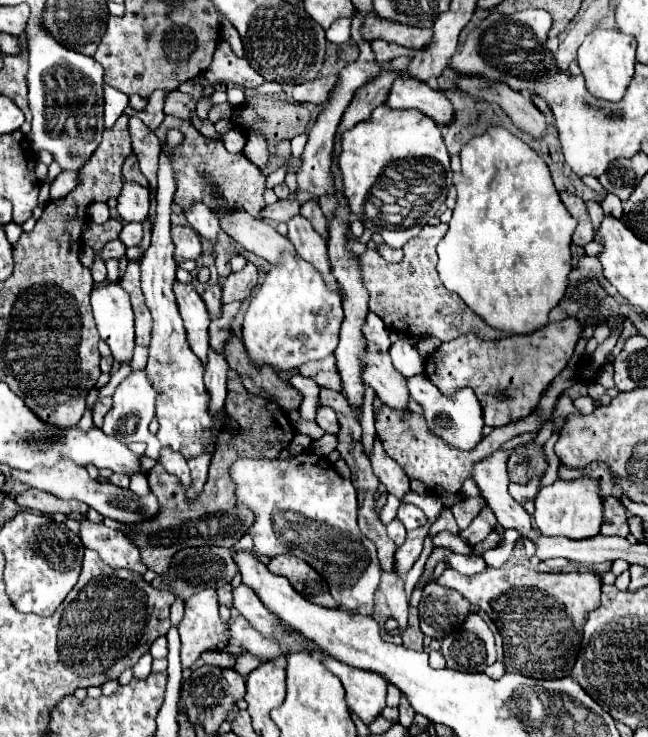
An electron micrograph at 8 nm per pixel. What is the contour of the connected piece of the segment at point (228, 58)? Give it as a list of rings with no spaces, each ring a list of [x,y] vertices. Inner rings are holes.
[[[220,38],[216,52],[214,52],[214,60],[208,68],[208,72],[204,74],[208,82],[232,82],[244,90],[254,90],[256,86],[260,86],[264,82],[264,78],[254,72],[254,68],[250,68],[248,60],[238,58],[230,44]]]

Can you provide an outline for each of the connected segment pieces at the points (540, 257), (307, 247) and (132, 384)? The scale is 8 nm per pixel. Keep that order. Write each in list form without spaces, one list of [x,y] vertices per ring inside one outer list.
[[[488,124],[488,132],[484,132],[482,136],[474,136],[472,140],[468,140],[460,152],[462,158],[462,176],[460,182],[456,182],[456,190],[458,190],[458,198],[456,198],[456,208],[454,208],[454,216],[450,220],[450,230],[446,232],[446,236],[442,238],[442,242],[438,244],[438,274],[442,284],[450,290],[456,292],[478,316],[484,316],[484,320],[492,326],[492,328],[500,328],[506,332],[514,332],[514,334],[526,334],[530,330],[536,330],[540,326],[546,324],[548,320],[548,312],[560,302],[560,298],[564,296],[566,284],[568,284],[568,272],[572,270],[572,256],[570,256],[570,238],[572,232],[576,228],[576,220],[568,214],[568,210],[564,208],[548,166],[544,164],[544,160],[526,144],[522,142],[518,136],[514,136],[512,132],[508,132],[504,126],[500,124]]]
[[[296,214],[292,220],[288,220],[288,240],[292,240],[296,252],[304,256],[304,260],[312,262],[316,270],[322,272],[326,284],[340,292],[330,266],[328,266],[328,252],[326,252],[326,240],[314,232],[314,228],[308,224],[308,220],[300,214]]]
[[[146,368],[142,370],[134,370],[132,374],[128,374],[114,392],[114,406],[112,410],[104,416],[104,426],[102,430],[108,436],[114,436],[116,440],[120,440],[122,444],[132,444],[132,442],[144,442],[146,448],[146,456],[158,460],[158,452],[162,448],[162,444],[148,432],[148,424],[152,422],[152,418],[156,416],[156,388],[152,388],[152,382],[148,380],[148,372]]]

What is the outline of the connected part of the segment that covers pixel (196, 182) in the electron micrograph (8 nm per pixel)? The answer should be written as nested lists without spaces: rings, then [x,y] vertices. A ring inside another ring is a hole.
[[[166,116],[164,122],[160,124],[160,128],[156,130],[156,136],[164,142],[164,136],[166,136],[166,130],[168,128],[178,128],[184,132],[184,142],[174,150],[174,156],[172,156],[172,166],[176,170],[176,180],[178,180],[178,190],[176,190],[176,196],[174,196],[174,202],[180,206],[180,208],[192,208],[192,204],[208,204],[208,208],[212,210],[218,210],[216,216],[220,216],[220,212],[228,212],[228,208],[244,208],[244,212],[248,212],[250,216],[254,216],[256,220],[262,220],[260,214],[264,210],[264,188],[266,188],[266,176],[244,156],[244,154],[232,154],[224,148],[224,142],[222,140],[210,140],[206,136],[202,136],[190,122],[186,120],[180,120],[180,118],[174,118],[174,116]]]

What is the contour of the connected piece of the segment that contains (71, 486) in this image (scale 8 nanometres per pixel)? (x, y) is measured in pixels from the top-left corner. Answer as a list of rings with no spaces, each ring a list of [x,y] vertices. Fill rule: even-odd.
[[[60,462],[54,468],[34,468],[32,472],[12,470],[12,478],[28,484],[30,488],[38,488],[44,492],[50,492],[62,500],[78,500],[94,508],[104,518],[112,518],[118,522],[142,522],[146,518],[152,518],[158,512],[158,500],[154,494],[148,496],[136,496],[128,488],[118,488],[110,482],[96,482],[88,476],[86,468],[76,466],[72,462]]]

